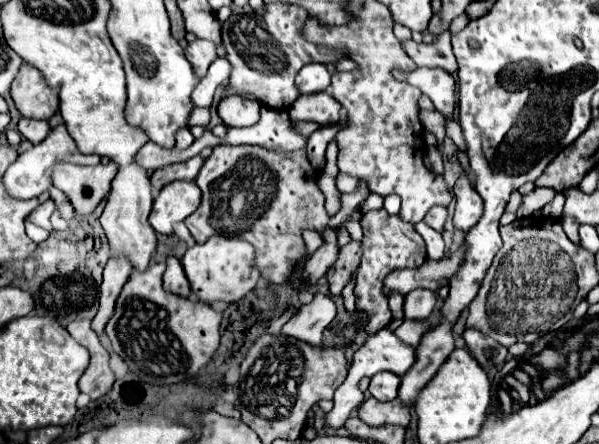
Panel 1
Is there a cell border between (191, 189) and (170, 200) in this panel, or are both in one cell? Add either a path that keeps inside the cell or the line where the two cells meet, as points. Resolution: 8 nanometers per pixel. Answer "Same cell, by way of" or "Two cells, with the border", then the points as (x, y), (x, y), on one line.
Same cell, by way of (181, 199)

